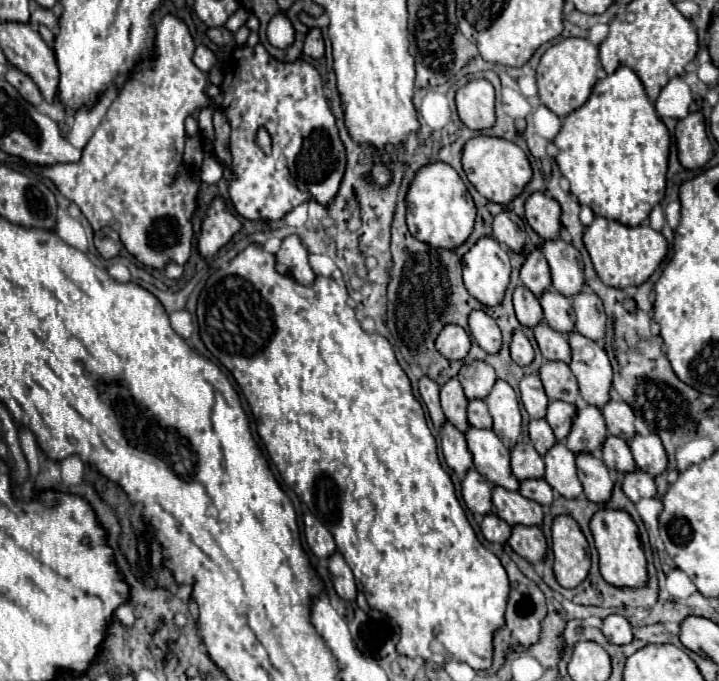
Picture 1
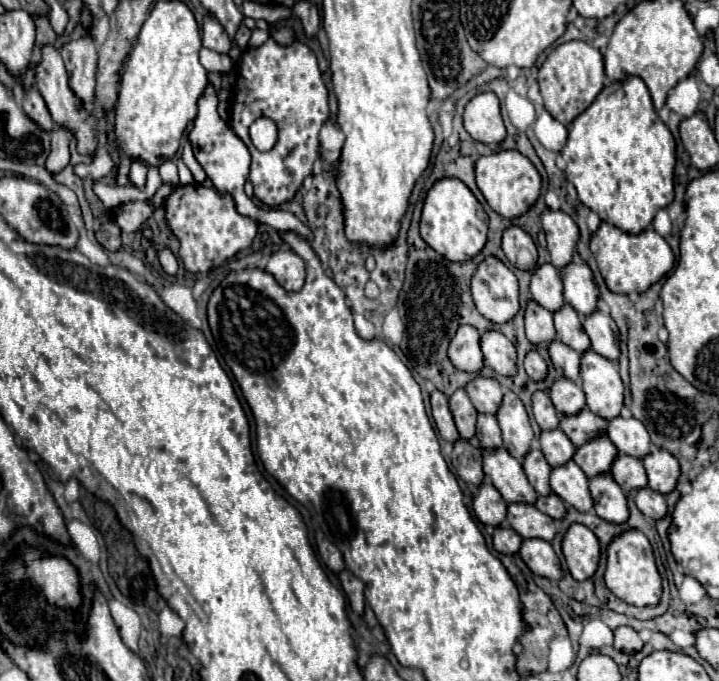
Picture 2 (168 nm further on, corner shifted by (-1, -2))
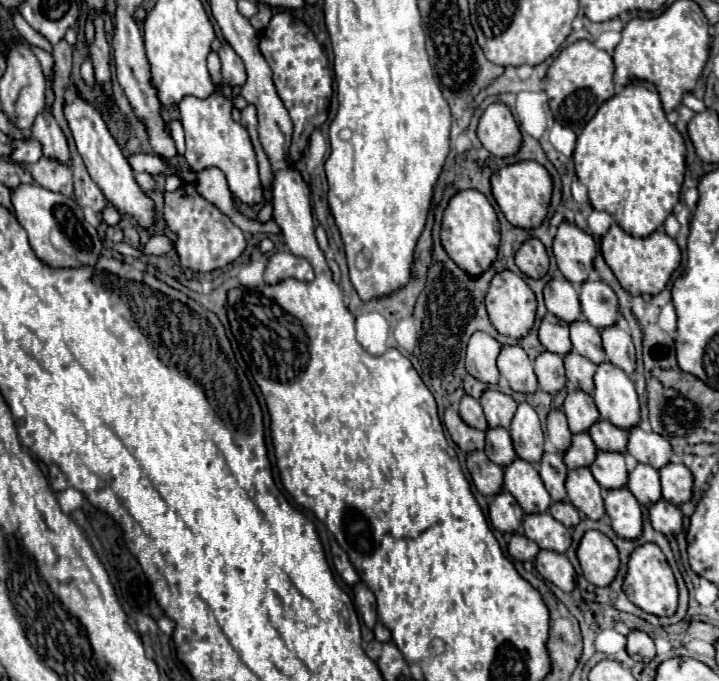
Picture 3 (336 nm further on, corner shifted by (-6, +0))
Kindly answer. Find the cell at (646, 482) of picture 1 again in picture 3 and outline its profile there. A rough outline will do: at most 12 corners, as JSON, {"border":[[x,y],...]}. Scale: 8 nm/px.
{"border":[[660,499],[650,523],[664,537],[682,531],[682,511]]}

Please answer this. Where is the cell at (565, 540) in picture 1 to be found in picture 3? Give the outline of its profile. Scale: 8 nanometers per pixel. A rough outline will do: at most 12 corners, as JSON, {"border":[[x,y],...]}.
{"border":[[600,531],[584,533],[578,559],[596,587],[620,567],[616,545]]}

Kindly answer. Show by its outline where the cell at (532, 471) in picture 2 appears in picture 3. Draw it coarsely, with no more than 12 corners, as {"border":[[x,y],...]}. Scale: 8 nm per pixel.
{"border":[[544,453],[538,469],[552,501],[566,499],[564,457]]}

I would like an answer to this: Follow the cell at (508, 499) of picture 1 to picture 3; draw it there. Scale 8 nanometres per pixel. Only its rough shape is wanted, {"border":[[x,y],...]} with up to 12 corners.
{"border":[[550,513],[526,515],[522,529],[540,549],[566,553],[568,527]]}

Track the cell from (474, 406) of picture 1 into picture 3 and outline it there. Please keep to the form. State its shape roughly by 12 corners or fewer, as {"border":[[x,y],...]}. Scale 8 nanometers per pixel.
{"border":[[486,429],[488,459],[500,467],[516,459],[508,429]]}

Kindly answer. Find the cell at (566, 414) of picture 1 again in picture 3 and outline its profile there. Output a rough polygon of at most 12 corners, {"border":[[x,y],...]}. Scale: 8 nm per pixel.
{"border":[[604,419],[588,433],[600,451],[624,453],[628,431]]}

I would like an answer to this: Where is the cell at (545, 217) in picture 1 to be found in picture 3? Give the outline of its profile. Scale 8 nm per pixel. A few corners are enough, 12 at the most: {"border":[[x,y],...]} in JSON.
{"border":[[564,221],[554,237],[554,257],[570,283],[592,271],[592,235]]}

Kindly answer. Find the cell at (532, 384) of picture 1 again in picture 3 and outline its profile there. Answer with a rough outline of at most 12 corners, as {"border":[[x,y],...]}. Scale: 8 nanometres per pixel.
{"border":[[562,411],[548,415],[548,439],[564,455],[572,441]]}

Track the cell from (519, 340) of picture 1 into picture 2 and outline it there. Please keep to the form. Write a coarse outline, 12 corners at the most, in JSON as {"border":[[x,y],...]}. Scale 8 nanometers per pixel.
{"border":[[535,349],[527,351],[523,365],[531,379],[545,379],[547,363]]}

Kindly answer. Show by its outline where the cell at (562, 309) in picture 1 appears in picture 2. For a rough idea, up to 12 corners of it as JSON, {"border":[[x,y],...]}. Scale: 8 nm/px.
{"border":[[577,311],[553,313],[557,337],[583,353],[591,347]]}

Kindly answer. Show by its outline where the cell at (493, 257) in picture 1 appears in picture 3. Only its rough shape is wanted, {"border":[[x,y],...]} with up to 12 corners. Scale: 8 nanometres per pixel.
{"border":[[512,271],[486,295],[494,329],[522,339],[536,321],[536,297]]}

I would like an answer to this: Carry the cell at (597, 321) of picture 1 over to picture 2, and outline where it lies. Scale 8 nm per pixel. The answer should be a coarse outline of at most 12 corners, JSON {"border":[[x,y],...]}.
{"border":[[595,309],[583,317],[591,349],[611,361],[619,357],[617,325]]}

